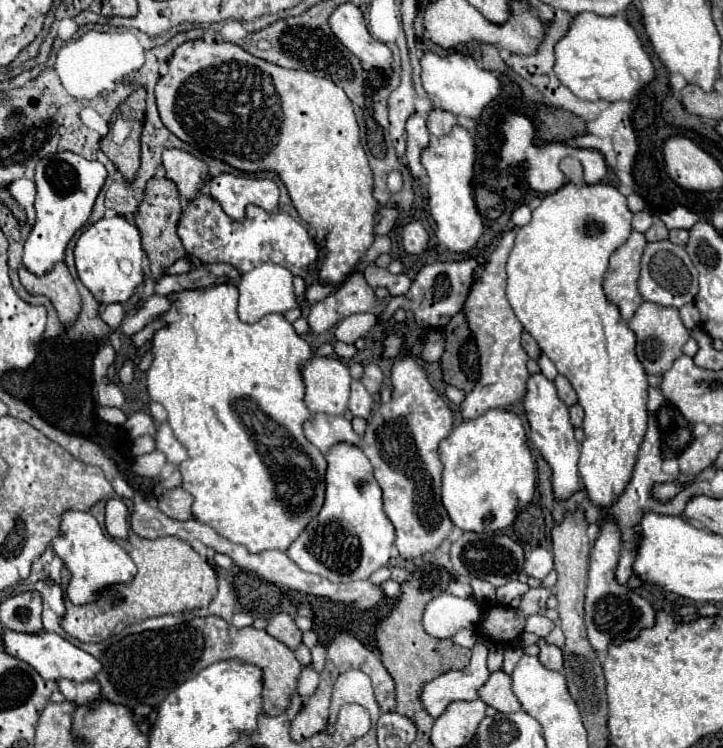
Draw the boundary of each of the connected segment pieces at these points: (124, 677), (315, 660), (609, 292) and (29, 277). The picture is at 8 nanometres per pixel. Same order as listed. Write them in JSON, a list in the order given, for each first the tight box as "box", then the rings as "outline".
[{"box":[90,616,302,716],"outline":[[[220,616],[192,618],[190,622],[178,626],[146,630],[112,642],[100,658],[102,670],[96,674],[100,696],[98,700],[90,702],[90,708],[96,708],[100,700],[122,704],[126,708],[136,708],[138,704],[156,708],[166,692],[172,692],[174,688],[178,688],[178,684],[182,684],[190,676],[196,676],[202,668],[218,660],[238,660],[242,664],[258,666],[262,670],[264,712],[276,716],[286,710],[290,694],[296,690],[296,678],[302,668],[294,658],[294,652],[272,638],[266,630],[256,630],[252,626],[234,628]]]},{"box":[312,644,326,672],"outline":[[[316,644],[316,646],[312,648],[312,668],[314,668],[316,672],[322,672],[324,662],[326,662],[326,648],[324,648],[322,644]]]},{"box":[604,232,646,322],"outline":[[[632,232],[630,238],[612,254],[610,272],[606,272],[604,292],[610,302],[614,302],[622,318],[628,322],[638,306],[642,304],[642,296],[638,292],[640,278],[640,258],[646,246],[646,238],[642,232]]]},{"box":[18,262,80,326],"outline":[[[56,262],[54,268],[42,276],[32,274],[26,266],[20,266],[18,274],[20,274],[22,286],[30,294],[44,294],[52,300],[52,304],[60,316],[60,322],[64,326],[74,322],[74,318],[80,312],[80,294],[76,290],[70,270],[64,262]]]}]

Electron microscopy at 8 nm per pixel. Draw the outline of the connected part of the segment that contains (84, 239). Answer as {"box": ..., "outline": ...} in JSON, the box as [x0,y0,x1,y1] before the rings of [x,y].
{"box":[74,216,144,304],"outline":[[[114,216],[110,220],[100,218],[98,222],[90,224],[80,234],[80,238],[74,246],[78,278],[94,294],[94,298],[104,304],[110,304],[110,302],[124,304],[134,294],[134,288],[144,278],[142,256],[144,256],[144,252],[142,252],[142,244],[140,244],[140,232],[124,216]]]}

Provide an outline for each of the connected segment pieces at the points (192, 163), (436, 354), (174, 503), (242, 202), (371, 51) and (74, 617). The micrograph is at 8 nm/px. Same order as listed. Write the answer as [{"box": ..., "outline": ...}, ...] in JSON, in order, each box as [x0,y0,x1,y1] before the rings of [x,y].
[{"box":[162,148,208,200],"outline":[[[168,148],[162,156],[162,164],[166,170],[166,178],[176,182],[180,194],[188,200],[198,194],[200,178],[208,174],[208,166],[204,160],[178,148]]]},{"box":[420,330,444,362],"outline":[[[432,330],[426,338],[426,344],[424,344],[424,350],[420,356],[424,362],[438,362],[442,352],[444,352],[444,334]]]},{"box":[162,488,192,520],"outline":[[[172,488],[168,496],[164,494],[162,498],[162,512],[168,516],[174,516],[176,520],[188,520],[192,518],[190,504],[192,504],[192,496],[186,490]]]},{"box":[208,174,278,220],"outline":[[[220,174],[214,176],[208,184],[210,196],[220,202],[224,212],[232,220],[242,220],[246,204],[254,204],[266,208],[268,212],[278,206],[278,186],[272,178],[256,178],[256,176],[236,176],[236,174]]]},{"box":[330,2,392,68],"outline":[[[352,2],[338,4],[330,14],[330,28],[336,38],[364,64],[372,68],[390,68],[392,52],[380,40],[374,40],[366,28],[366,20]]]},{"box":[60,532,218,642],"outline":[[[134,532],[130,534],[128,542],[118,542],[138,566],[138,574],[130,584],[106,588],[92,604],[74,606],[72,602],[66,602],[66,614],[62,616],[60,626],[68,636],[78,638],[80,642],[100,642],[108,636],[120,634],[124,626],[130,626],[132,622],[142,622],[150,616],[204,608],[214,598],[218,590],[216,570],[188,542],[176,536],[160,536],[156,540],[148,540],[136,536]]]}]

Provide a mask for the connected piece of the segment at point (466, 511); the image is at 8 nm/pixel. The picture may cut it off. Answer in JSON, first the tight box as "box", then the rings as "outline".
{"box":[438,410,536,534],"outline":[[[488,410],[488,412],[484,412],[482,416],[478,416],[478,418],[474,418],[474,420],[464,420],[460,426],[456,426],[456,428],[448,434],[448,438],[444,438],[444,440],[440,442],[438,454],[440,454],[440,462],[444,464],[444,472],[442,472],[442,504],[444,504],[444,508],[446,508],[448,516],[450,516],[450,520],[452,520],[452,524],[454,524],[456,528],[464,530],[464,532],[478,532],[478,534],[480,534],[480,532],[486,532],[486,534],[488,534],[488,532],[496,532],[496,530],[502,530],[502,528],[510,526],[510,524],[516,520],[518,512],[520,512],[526,504],[530,504],[530,500],[532,500],[532,496],[534,496],[534,492],[536,492],[536,462],[534,462],[534,458],[532,458],[532,454],[530,454],[530,448],[528,448],[528,444],[526,444],[526,432],[524,432],[522,420],[520,420],[514,412]]]}

